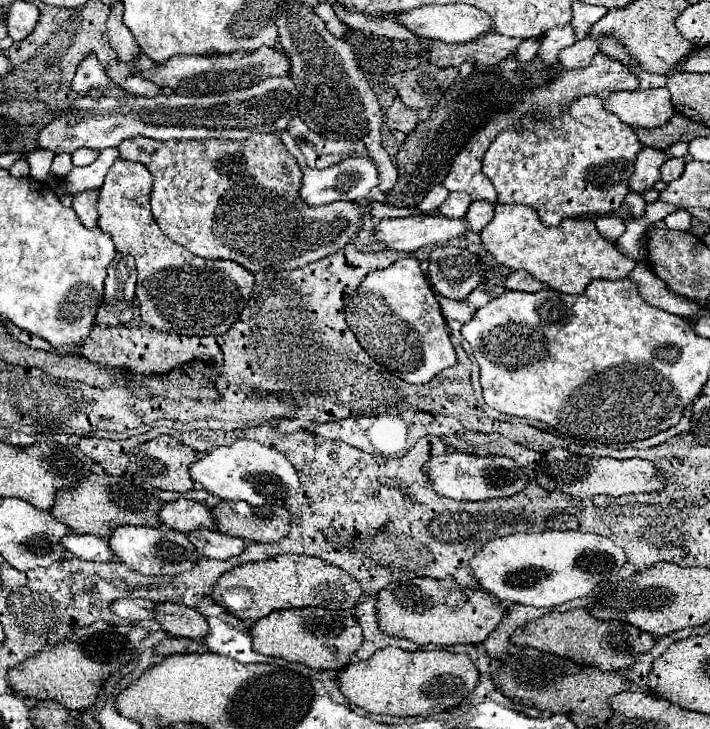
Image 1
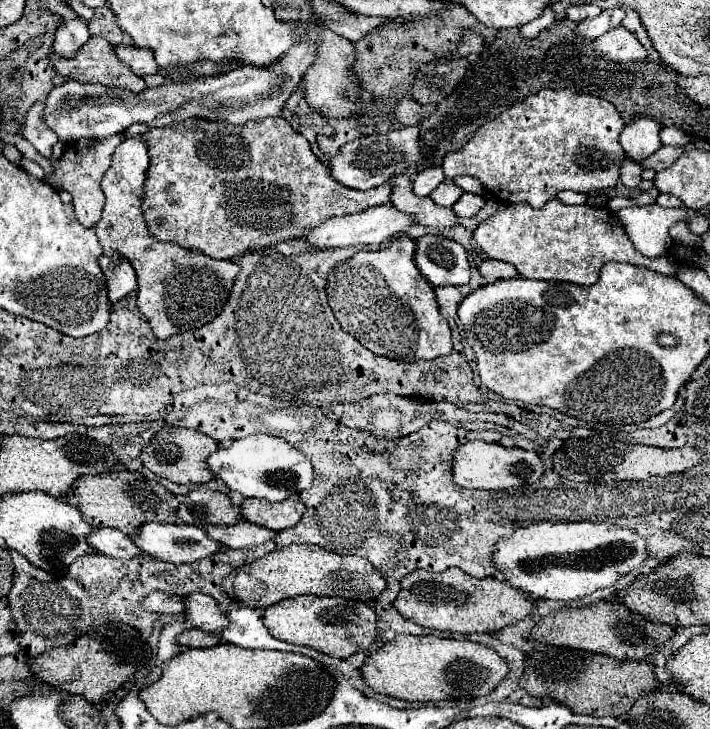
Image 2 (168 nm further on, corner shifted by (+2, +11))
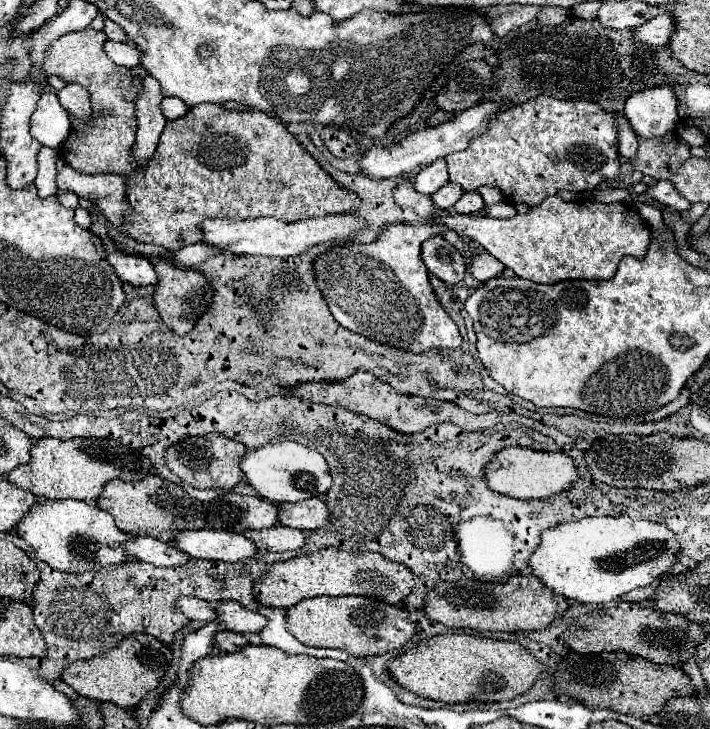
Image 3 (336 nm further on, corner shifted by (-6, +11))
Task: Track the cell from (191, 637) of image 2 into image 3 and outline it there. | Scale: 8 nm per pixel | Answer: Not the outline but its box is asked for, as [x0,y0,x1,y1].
[214,630,246,652]

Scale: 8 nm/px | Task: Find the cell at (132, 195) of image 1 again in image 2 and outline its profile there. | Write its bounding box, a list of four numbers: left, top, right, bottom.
[96,136,238,338]

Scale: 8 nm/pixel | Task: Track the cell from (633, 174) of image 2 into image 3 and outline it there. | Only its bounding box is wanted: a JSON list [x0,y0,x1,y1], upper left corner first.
[614,112,638,162]

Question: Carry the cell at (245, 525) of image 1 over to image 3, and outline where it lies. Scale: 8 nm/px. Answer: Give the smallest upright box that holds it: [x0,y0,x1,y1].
[278,498,328,530]

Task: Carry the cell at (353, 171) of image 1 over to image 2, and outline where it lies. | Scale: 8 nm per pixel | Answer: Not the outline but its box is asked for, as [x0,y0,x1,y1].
[330,126,424,190]

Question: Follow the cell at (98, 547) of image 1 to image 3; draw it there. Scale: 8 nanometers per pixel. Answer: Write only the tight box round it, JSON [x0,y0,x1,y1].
[126,536,190,566]

